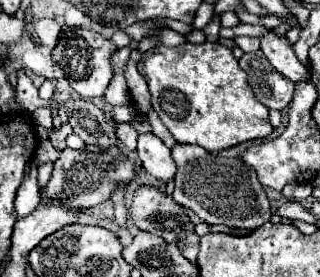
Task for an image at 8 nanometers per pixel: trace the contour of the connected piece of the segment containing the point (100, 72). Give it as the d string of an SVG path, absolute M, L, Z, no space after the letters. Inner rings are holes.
M64 25L60 39L52 51L52 57L64 69L64 75L66 75L68 83L72 85L72 89L78 91L78 95L82 95L82 97L94 99L94 97L104 95L108 83L114 77L112 55L116 51L118 51L118 47L112 39L106 39L92 29L74 29L74 27Z

